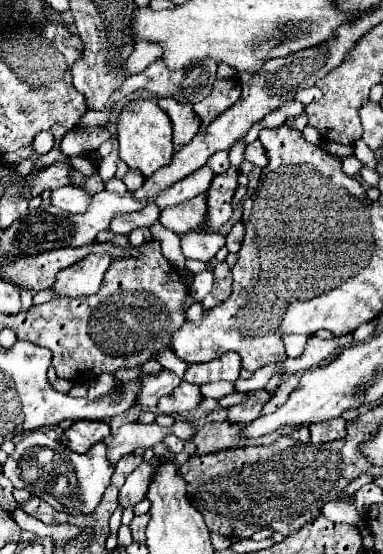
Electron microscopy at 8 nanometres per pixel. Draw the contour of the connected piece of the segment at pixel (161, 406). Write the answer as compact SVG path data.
M181 381L181 385L173 393L169 393L169 397L161 397L161 401L157 403L157 409L159 413L165 413L165 415L177 415L177 413L195 409L201 399L203 395L199 393L197 385Z

